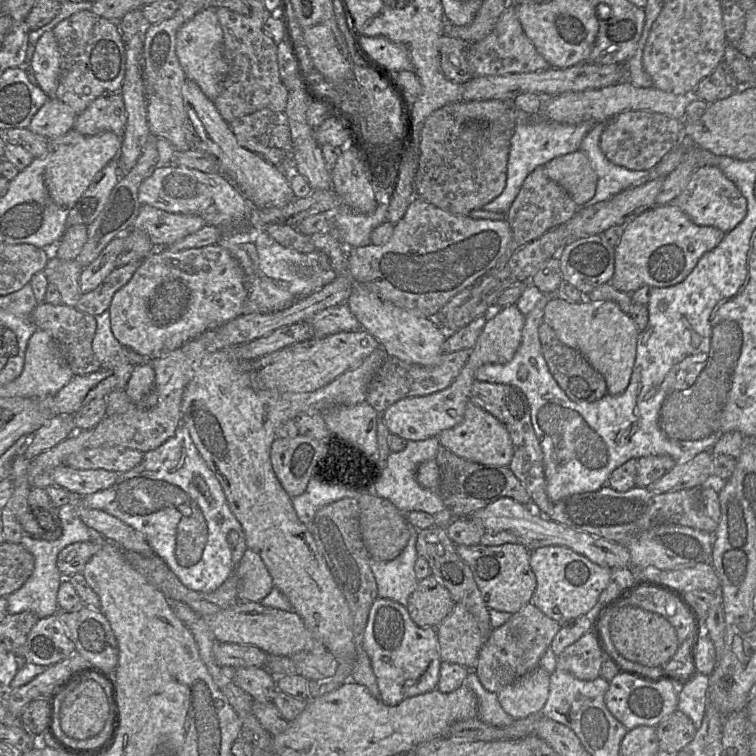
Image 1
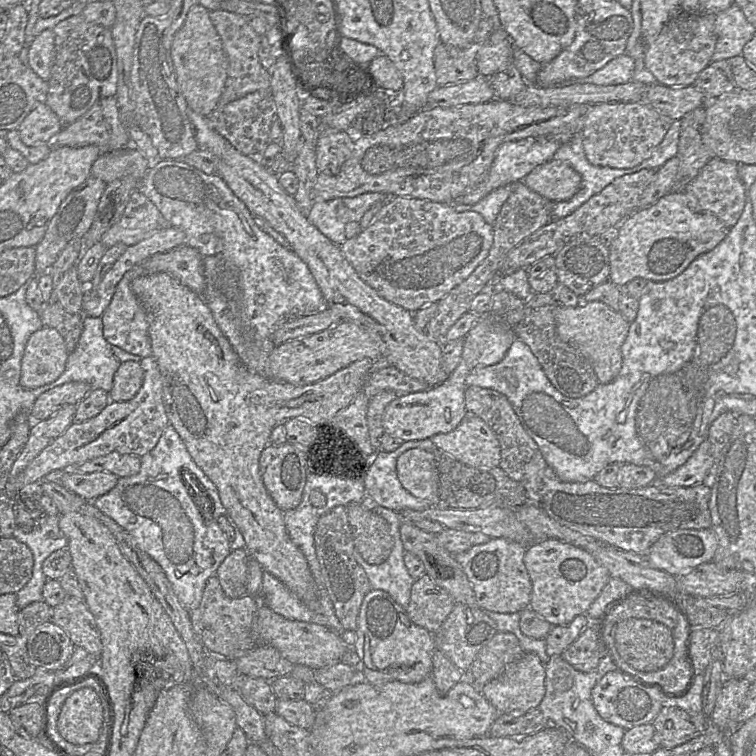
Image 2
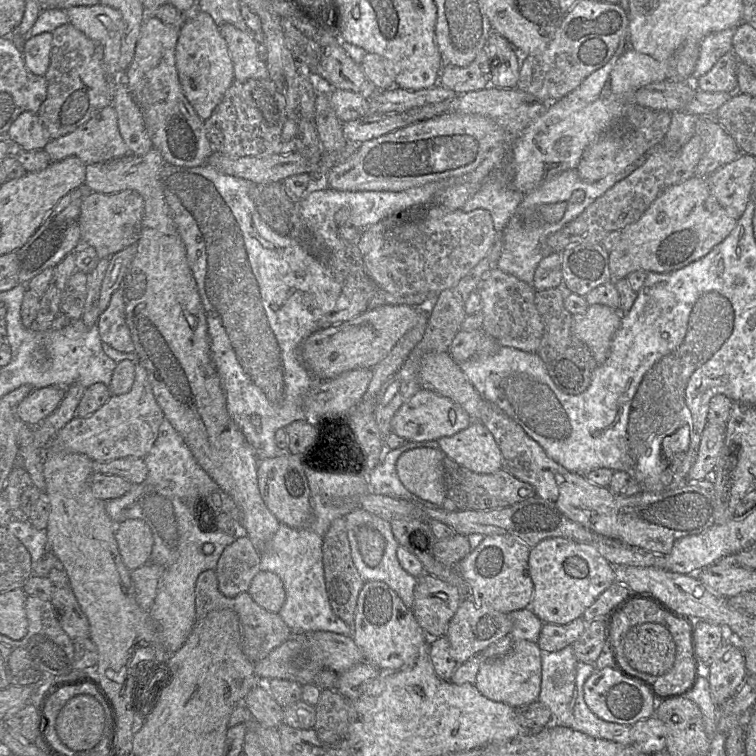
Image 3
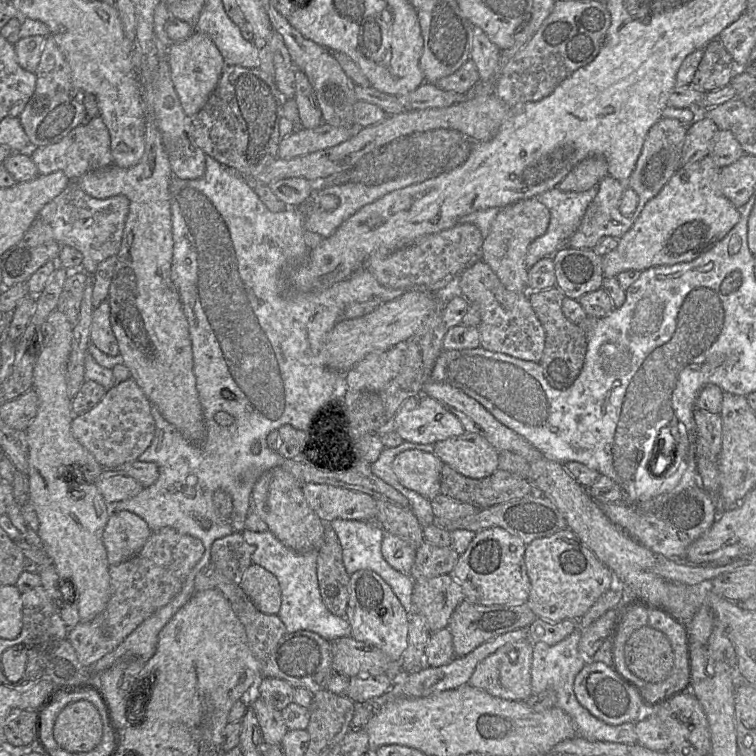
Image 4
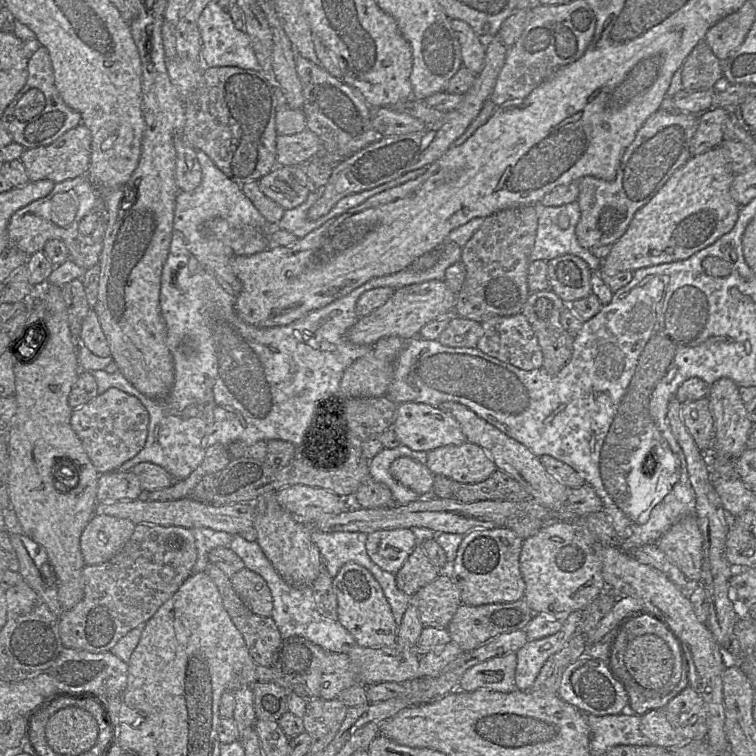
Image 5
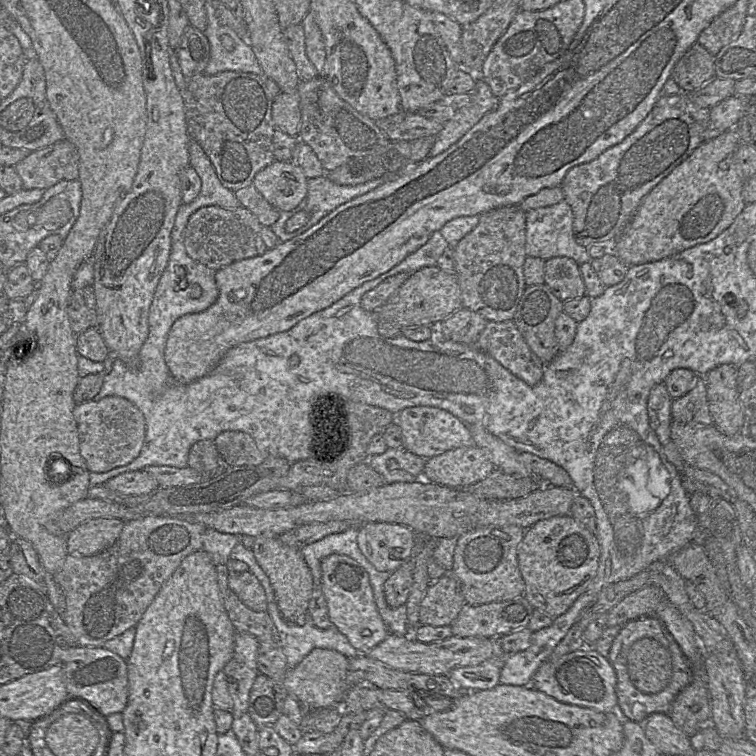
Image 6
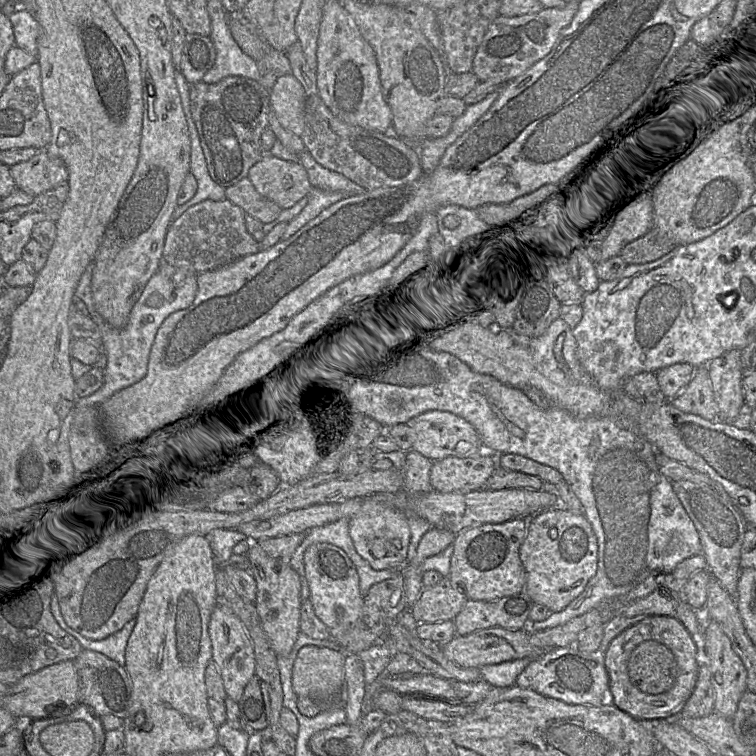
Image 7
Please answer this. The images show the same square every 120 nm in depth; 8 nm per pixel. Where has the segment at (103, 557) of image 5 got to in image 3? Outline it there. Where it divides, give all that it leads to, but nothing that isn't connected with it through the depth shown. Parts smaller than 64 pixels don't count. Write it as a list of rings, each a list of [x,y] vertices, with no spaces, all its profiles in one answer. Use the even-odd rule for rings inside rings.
[[[127,519],[114,524],[114,537],[122,561],[130,571],[150,561],[153,535],[144,521]]]

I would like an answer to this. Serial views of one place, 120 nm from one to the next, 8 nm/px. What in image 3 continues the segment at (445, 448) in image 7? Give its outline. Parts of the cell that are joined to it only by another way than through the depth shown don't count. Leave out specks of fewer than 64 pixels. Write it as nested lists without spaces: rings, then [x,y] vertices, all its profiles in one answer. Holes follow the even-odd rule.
[[[419,389],[393,416],[391,432],[406,442],[435,441],[454,435],[471,423],[470,417],[460,405],[434,391]]]

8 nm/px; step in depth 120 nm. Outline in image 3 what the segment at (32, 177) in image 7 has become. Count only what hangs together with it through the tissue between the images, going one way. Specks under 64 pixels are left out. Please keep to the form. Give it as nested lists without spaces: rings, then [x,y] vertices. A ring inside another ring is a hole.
[[[111,105],[101,109],[73,132],[57,139],[50,139],[43,150],[48,154],[51,162],[75,156],[84,165],[103,163],[123,157],[129,153],[118,129],[115,109]]]

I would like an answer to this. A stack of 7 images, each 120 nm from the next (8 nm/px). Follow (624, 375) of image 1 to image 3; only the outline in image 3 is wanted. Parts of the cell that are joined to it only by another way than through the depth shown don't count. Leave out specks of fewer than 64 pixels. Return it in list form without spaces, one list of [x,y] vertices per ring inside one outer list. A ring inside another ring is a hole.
[[[589,305],[585,312],[573,315],[571,330],[589,348],[597,365],[608,358],[620,320],[618,309],[602,305]]]

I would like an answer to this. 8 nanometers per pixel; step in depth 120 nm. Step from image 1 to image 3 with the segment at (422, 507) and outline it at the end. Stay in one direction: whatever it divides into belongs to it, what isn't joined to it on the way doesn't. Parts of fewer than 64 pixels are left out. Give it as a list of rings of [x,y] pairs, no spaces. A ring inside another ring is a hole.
[[[437,440],[406,442],[397,449],[386,450],[379,464],[367,474],[369,492],[377,495],[404,499],[422,507],[439,507],[409,492],[397,476],[396,461],[399,456],[408,450],[418,448],[438,448],[438,443]]]

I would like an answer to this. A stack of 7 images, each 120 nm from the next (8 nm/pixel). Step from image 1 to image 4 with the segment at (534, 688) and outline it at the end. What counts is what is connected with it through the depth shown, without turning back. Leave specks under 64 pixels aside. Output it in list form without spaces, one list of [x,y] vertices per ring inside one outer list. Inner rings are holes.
[[[529,639],[507,643],[477,665],[469,685],[504,700],[526,701],[532,694],[532,655],[533,643]]]

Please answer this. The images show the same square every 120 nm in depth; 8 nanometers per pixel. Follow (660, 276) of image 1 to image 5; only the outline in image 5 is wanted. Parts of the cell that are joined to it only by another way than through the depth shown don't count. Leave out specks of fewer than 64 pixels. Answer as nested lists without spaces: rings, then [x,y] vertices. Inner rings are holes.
[[[721,145],[703,154],[692,156],[674,172],[651,200],[635,213],[627,231],[611,245],[611,251],[607,258],[602,260],[600,269],[609,275],[628,270],[634,272],[640,268],[688,259],[716,242],[733,229],[739,217],[741,206],[730,194],[734,176],[728,154]]]

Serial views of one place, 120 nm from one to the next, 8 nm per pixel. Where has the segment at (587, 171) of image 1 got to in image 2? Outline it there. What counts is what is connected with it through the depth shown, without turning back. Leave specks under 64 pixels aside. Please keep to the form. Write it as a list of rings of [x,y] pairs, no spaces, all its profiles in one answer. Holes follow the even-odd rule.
[[[553,159],[536,167],[523,182],[551,201],[567,201],[579,191],[581,176],[568,163]]]

